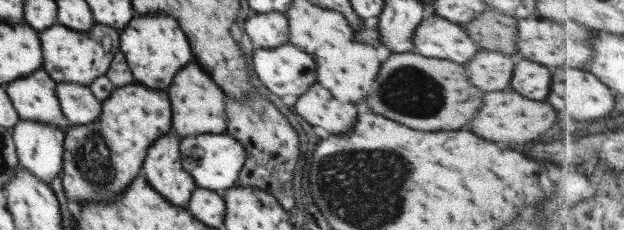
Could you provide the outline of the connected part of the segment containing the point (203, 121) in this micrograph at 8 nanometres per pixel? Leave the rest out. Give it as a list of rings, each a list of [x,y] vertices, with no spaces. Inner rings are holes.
[[[190,63],[190,65],[186,64],[178,69],[172,76],[166,92],[168,93],[167,98],[171,109],[171,129],[181,138],[203,133],[226,133],[223,102],[226,95],[210,81],[210,77],[206,73],[202,73],[199,65]]]

